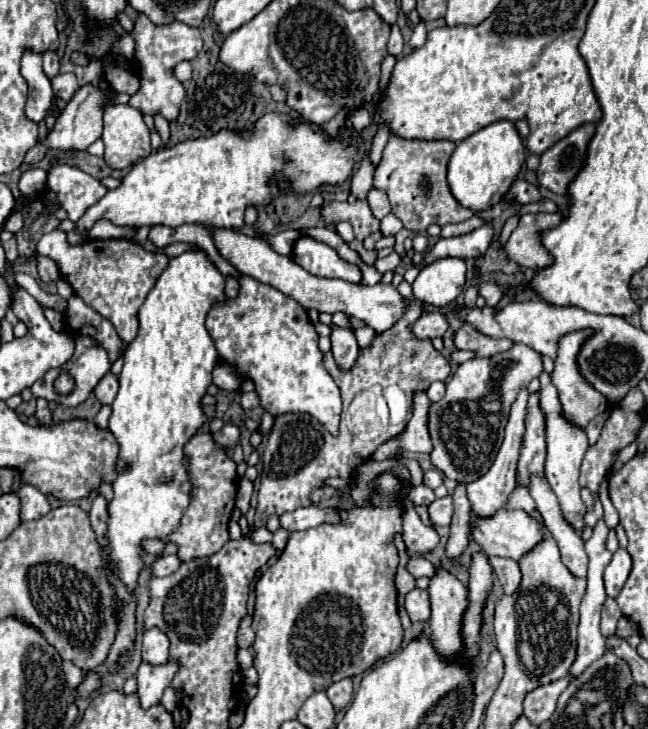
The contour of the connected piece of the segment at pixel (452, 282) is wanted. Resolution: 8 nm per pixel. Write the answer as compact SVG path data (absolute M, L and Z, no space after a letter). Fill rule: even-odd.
M441 258L421 268L419 276L411 284L413 296L423 304L447 306L465 286L465 262L461 258Z

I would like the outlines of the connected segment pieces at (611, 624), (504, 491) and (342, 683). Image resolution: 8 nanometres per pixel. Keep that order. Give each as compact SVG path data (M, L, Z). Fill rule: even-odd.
M607 598L603 612L601 612L601 632L603 632L603 636L615 634L615 628L617 628L617 622L619 622L621 616L623 614L621 614L617 602L613 598Z
M521 388L513 406L511 406L511 414L509 414L509 422L505 426L505 440L499 448L499 454L493 462L493 466L489 468L489 472L481 478L477 478L475 482L467 484L467 498L471 502L471 512L479 518L489 518L493 514L497 514L497 510L501 510L507 502L507 496L515 490L517 486L517 458L521 452L521 442L523 442L523 434L525 434L525 410L527 410L527 398L529 392L527 388Z
M345 678L345 680L339 680L339 682L331 684L325 690L325 694L331 700L335 712L341 712L343 708L347 708L351 704L351 698L353 698L353 682L351 682L351 678Z

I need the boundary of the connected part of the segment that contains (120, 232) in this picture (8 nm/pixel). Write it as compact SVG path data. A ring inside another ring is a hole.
M99 220L91 232L89 232L89 238L95 238L95 240L109 240L109 238L125 238L125 240L133 240L135 236L135 228L125 228L125 226L115 226L107 220Z

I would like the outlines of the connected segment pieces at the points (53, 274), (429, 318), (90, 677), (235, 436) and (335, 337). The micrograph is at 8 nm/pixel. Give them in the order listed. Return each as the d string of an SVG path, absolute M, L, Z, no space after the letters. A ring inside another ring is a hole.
M37 256L37 264L39 264L39 276L43 282L57 282L59 280L59 270L51 258Z
M431 312L431 314L423 314L415 324L413 324L413 334L417 338L437 338L443 336L449 328L449 320L445 314L439 312Z
M85 672L85 680L83 680L83 684L75 690L75 694L79 694L79 696L89 696L91 692L95 692L97 688L99 688L99 676L95 674L95 672Z
M225 424L219 432L213 432L213 442L217 442L217 446L221 446L225 452L237 446L239 440L239 428L233 424Z
M331 324L331 352L337 360L337 364L343 370L349 370L355 364L357 352L359 352L355 332L351 328L339 328L339 326Z

